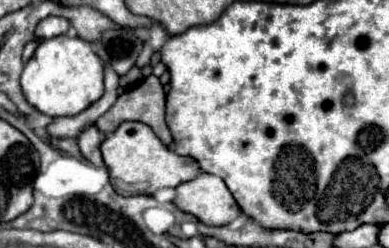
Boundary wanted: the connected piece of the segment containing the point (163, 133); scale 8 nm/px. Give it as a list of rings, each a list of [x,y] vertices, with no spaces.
[[[149,76],[137,88],[123,92],[95,126],[103,134],[109,134],[125,120],[137,120],[151,126],[165,146],[171,144],[171,132],[165,124],[165,92],[157,76]]]

